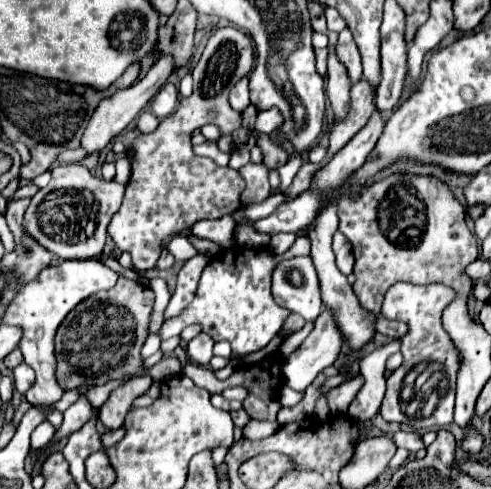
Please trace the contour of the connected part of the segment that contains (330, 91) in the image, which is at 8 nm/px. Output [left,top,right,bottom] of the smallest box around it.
[326,45,350,119]

